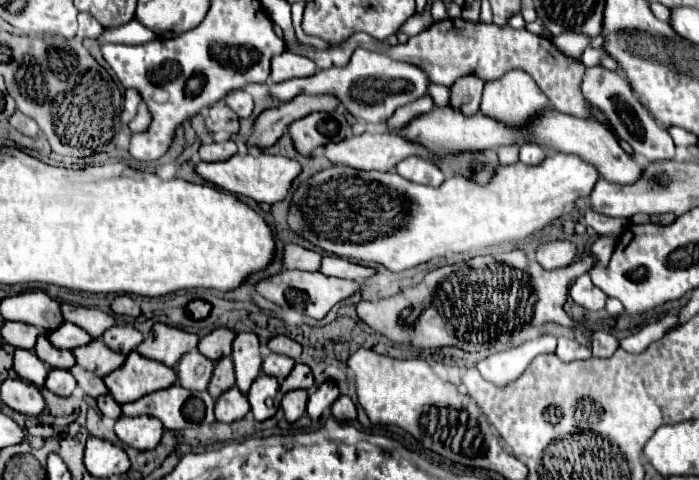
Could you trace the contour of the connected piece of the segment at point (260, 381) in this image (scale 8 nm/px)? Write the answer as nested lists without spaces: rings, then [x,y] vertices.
[[[260,373],[256,377],[256,381],[252,383],[252,389],[248,391],[248,401],[254,413],[256,421],[264,421],[270,419],[278,409],[276,409],[276,393],[278,393],[280,385],[278,379]]]

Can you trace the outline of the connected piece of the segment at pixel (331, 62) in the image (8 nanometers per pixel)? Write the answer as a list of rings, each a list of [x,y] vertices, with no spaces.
[[[444,19],[438,23],[432,23],[422,33],[410,37],[406,43],[398,43],[394,47],[386,43],[376,43],[366,33],[354,33],[350,39],[342,41],[340,45],[330,45],[330,49],[318,49],[314,45],[304,45],[302,55],[308,55],[316,61],[320,69],[326,67],[344,67],[354,49],[364,47],[372,49],[376,53],[386,53],[390,59],[414,63],[416,67],[422,67],[426,71],[428,79],[438,85],[454,85],[454,81],[462,75],[474,73],[484,81],[500,79],[512,69],[524,69],[532,75],[532,79],[538,83],[542,93],[548,97],[548,101],[560,109],[562,113],[570,113],[576,117],[590,115],[584,97],[580,91],[580,81],[584,75],[584,65],[578,59],[566,57],[562,51],[556,49],[556,45],[540,35],[530,33],[528,29],[510,29],[510,27],[498,27],[494,23],[470,23],[464,19]]]

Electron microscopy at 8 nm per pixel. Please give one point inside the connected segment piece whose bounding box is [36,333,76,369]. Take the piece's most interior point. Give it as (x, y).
(53, 357)

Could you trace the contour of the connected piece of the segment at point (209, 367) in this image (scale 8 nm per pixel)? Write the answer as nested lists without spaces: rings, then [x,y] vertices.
[[[194,349],[186,353],[176,367],[178,385],[190,391],[204,391],[210,383],[212,371],[214,371],[214,361],[206,359],[198,349]]]

